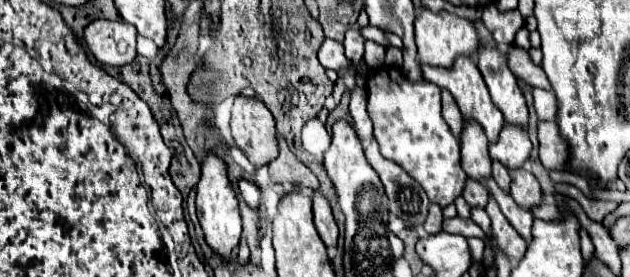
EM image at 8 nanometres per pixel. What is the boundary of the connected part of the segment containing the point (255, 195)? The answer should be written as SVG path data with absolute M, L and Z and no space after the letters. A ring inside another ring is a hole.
M239 178L239 192L243 196L243 200L247 202L249 208L257 210L259 202L261 202L261 188L255 182L249 182L245 178Z

